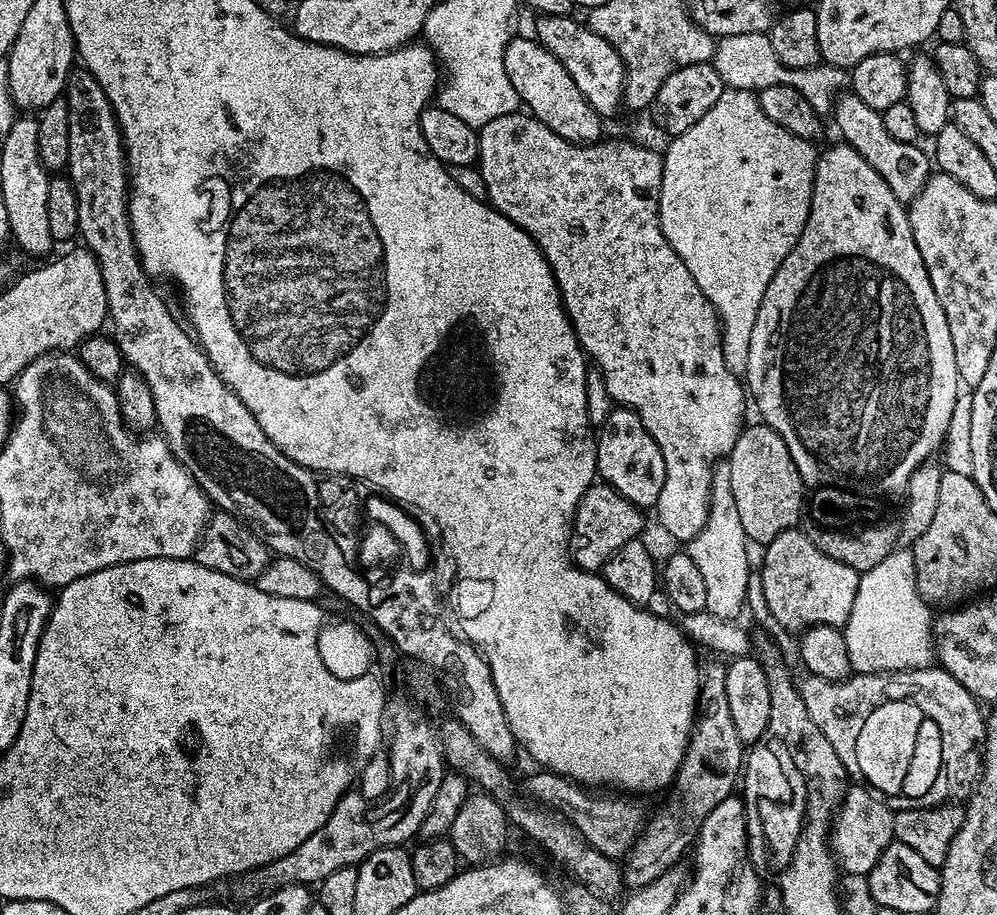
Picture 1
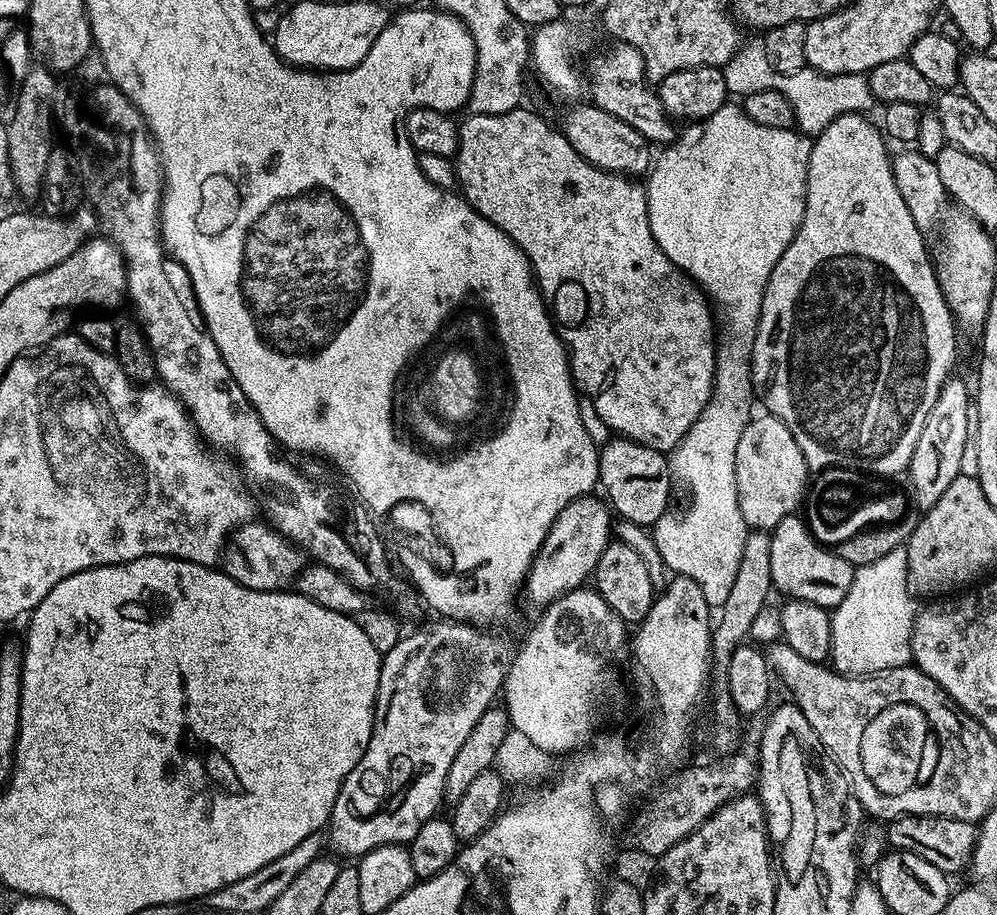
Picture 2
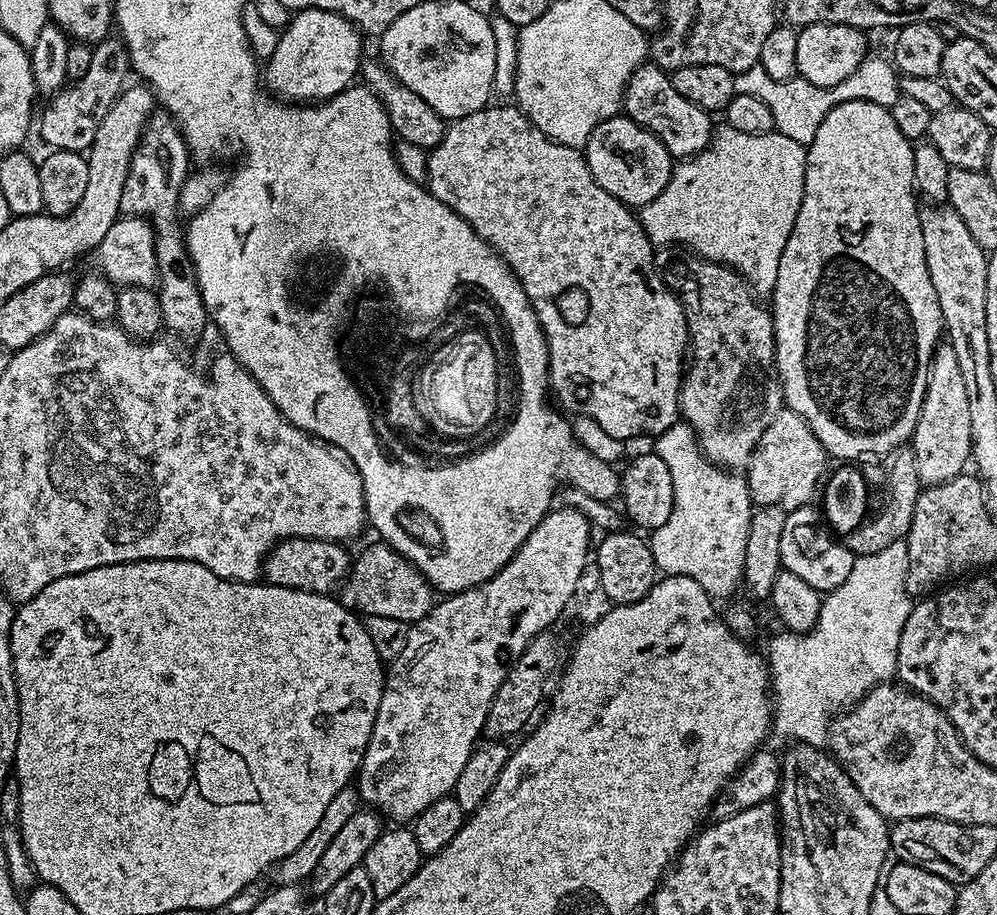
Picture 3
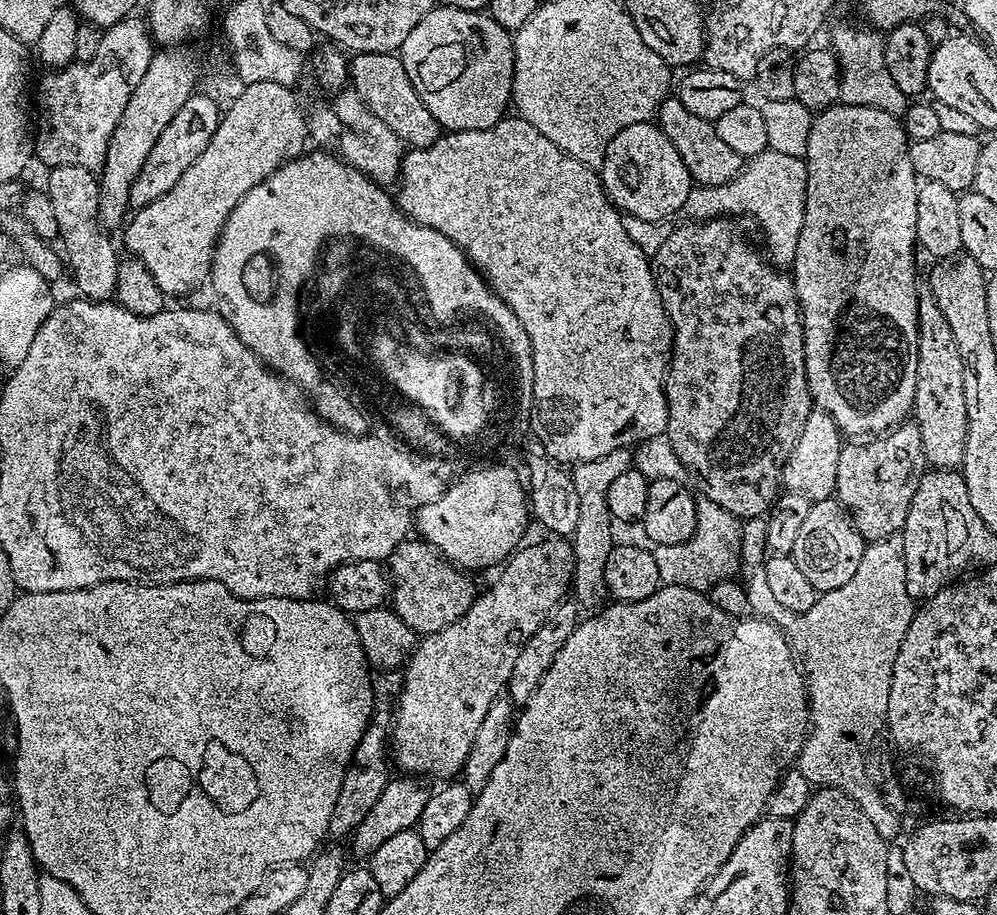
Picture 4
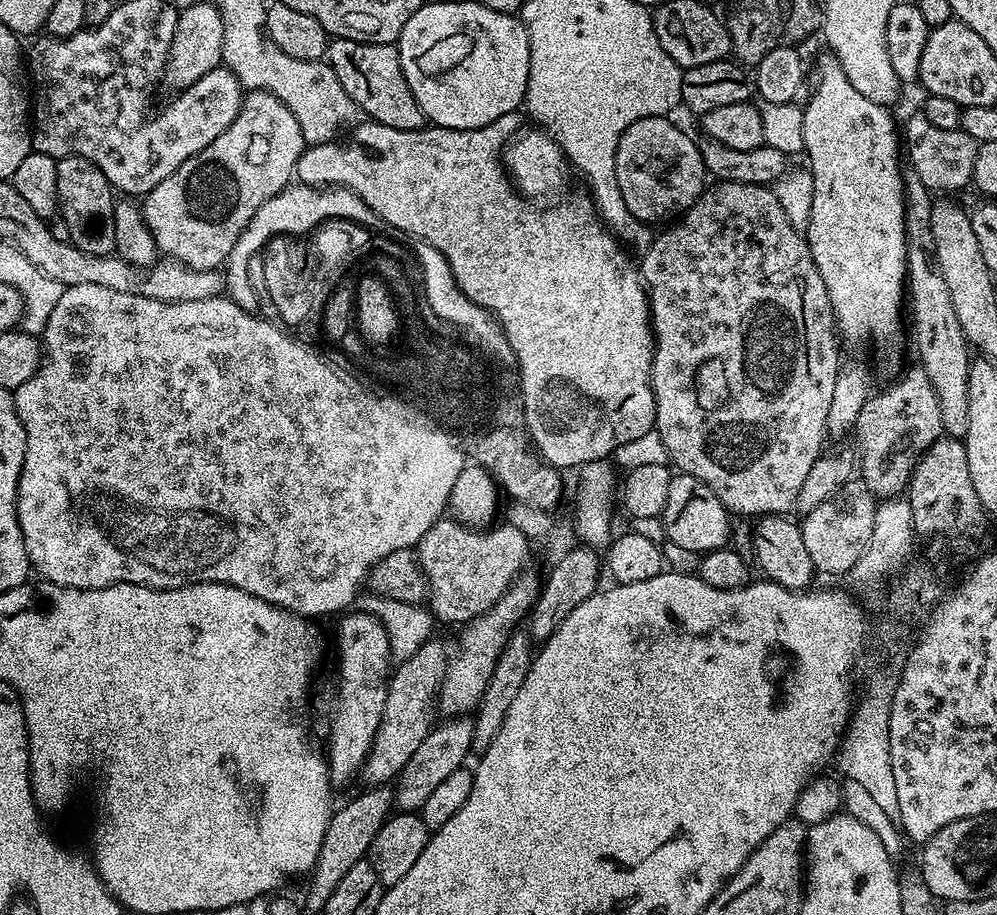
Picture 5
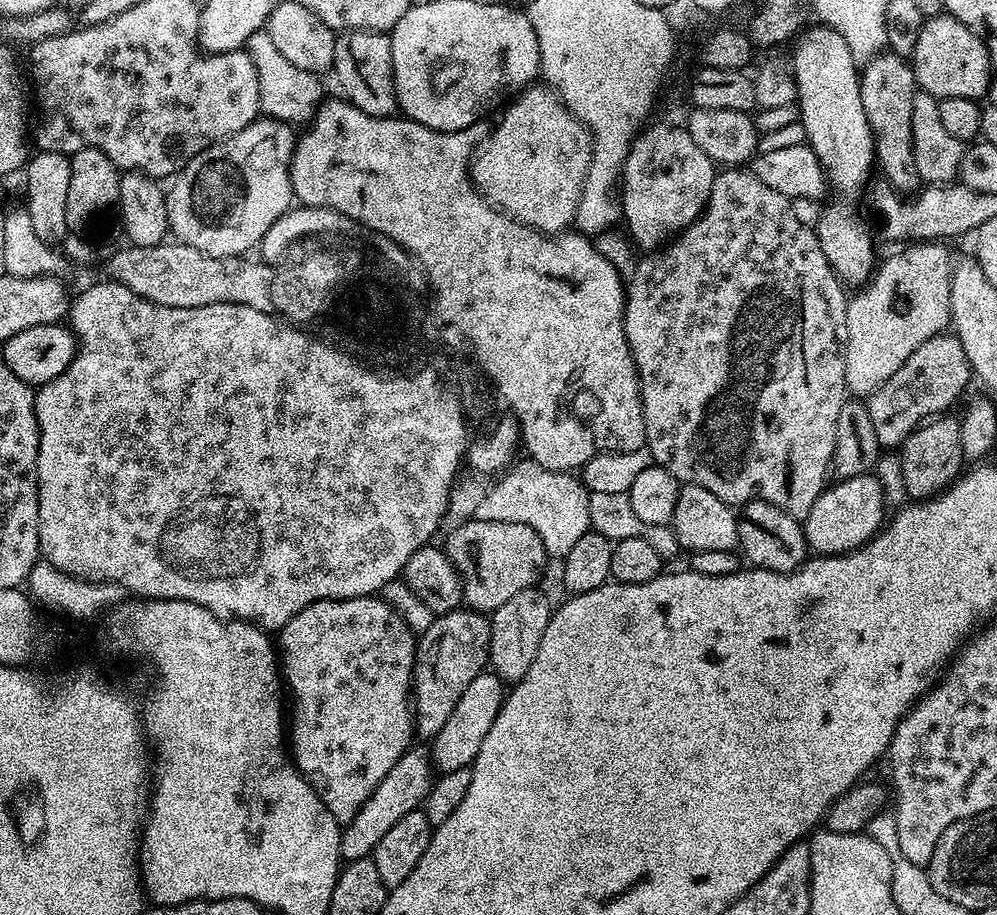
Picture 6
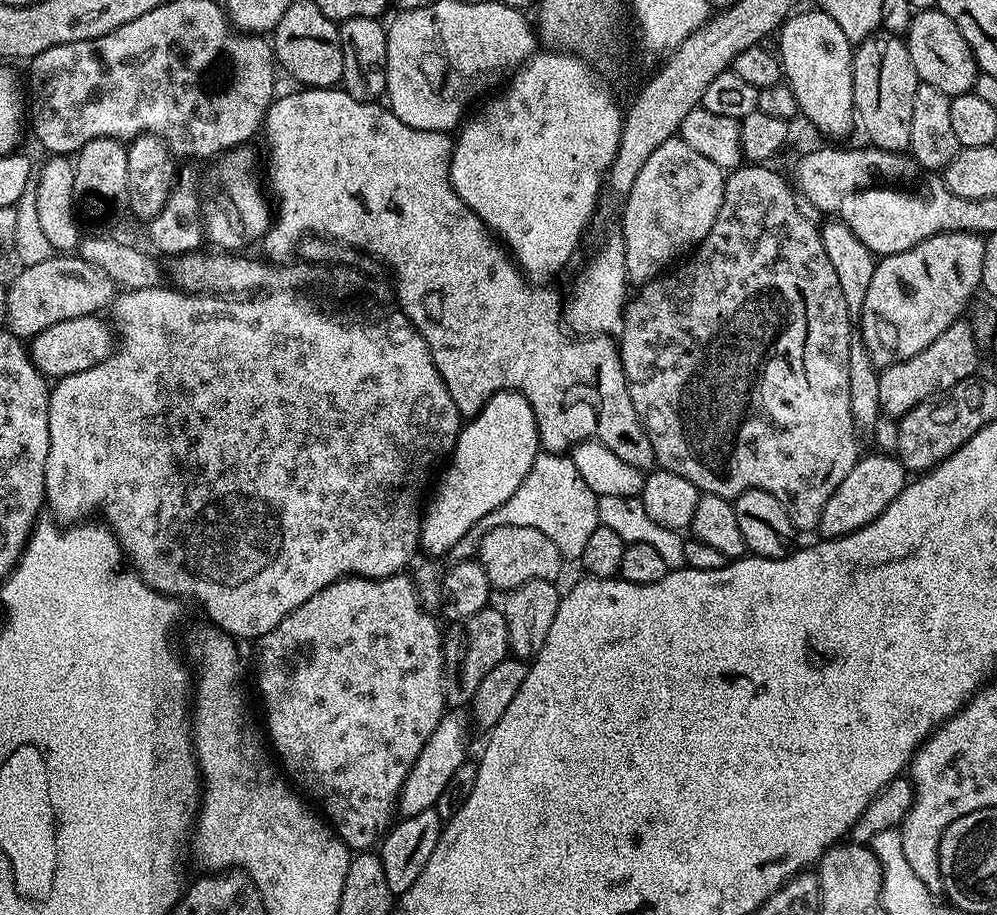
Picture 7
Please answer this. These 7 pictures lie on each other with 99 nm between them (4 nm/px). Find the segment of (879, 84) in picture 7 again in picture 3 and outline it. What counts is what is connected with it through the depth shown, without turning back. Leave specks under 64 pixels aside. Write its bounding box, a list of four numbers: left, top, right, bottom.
[910,342,972,485]

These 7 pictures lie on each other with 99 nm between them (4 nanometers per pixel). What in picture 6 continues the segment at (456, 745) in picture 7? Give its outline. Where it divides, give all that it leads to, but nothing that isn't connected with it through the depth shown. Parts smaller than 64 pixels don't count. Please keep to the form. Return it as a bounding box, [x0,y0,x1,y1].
[340,747,434,861]

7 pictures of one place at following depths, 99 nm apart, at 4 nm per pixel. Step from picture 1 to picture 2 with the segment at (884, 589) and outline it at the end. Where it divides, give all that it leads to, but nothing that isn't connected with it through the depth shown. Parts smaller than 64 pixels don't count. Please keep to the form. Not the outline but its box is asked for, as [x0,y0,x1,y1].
[831,547,917,676]

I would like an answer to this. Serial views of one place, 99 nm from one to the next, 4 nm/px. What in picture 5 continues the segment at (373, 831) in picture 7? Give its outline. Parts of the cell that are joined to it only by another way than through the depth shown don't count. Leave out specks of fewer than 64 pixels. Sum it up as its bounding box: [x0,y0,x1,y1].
[326,610,394,786]

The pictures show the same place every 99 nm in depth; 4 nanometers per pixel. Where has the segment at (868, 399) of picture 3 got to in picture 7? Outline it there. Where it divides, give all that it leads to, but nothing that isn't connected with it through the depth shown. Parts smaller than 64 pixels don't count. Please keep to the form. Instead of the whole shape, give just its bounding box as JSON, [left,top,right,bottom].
[778,10,854,136]

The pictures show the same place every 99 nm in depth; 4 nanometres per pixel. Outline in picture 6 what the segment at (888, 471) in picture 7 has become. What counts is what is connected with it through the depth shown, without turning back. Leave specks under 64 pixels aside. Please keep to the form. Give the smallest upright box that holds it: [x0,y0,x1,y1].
[802,475,886,556]

